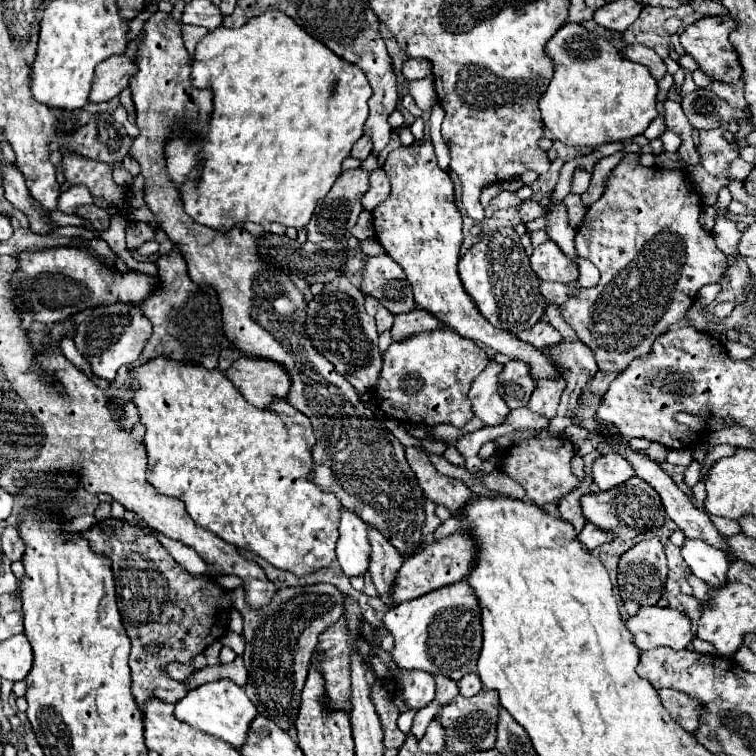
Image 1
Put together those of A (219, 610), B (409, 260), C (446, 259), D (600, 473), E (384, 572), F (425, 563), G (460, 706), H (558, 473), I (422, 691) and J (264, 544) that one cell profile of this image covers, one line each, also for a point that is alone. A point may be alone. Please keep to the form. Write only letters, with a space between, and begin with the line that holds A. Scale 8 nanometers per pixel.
A
B C
D
E
F
G
H
I
J

